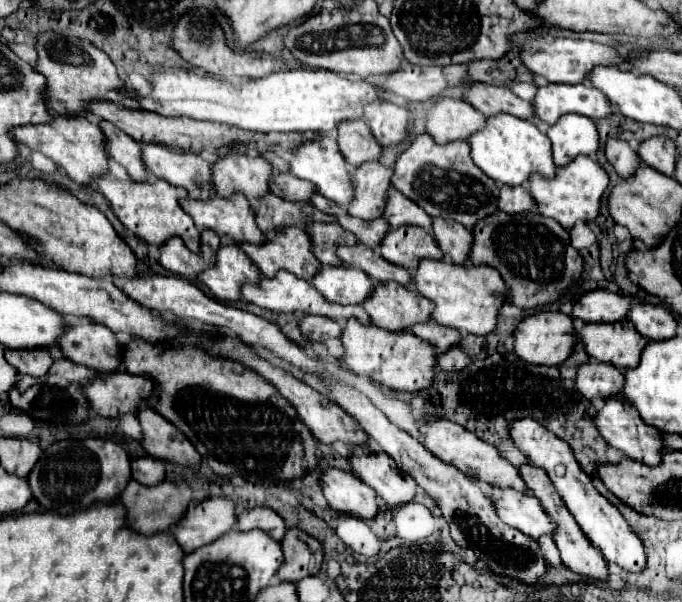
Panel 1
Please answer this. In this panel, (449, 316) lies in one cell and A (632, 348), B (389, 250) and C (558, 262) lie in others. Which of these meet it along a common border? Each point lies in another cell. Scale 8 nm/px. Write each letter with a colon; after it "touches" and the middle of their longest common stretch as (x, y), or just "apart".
A: apart
B: touches (428, 258)
C: touches (498, 271)

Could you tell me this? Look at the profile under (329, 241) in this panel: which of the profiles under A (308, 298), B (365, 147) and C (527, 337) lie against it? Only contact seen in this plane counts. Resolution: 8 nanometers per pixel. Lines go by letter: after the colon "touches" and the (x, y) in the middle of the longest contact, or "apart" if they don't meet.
A: apart
B: apart
C: apart

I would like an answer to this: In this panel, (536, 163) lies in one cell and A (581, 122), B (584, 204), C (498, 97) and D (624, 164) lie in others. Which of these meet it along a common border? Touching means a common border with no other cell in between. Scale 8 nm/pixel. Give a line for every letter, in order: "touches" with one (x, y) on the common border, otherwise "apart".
A: touches (551, 150)
B: touches (542, 175)
C: touches (509, 113)
D: apart

